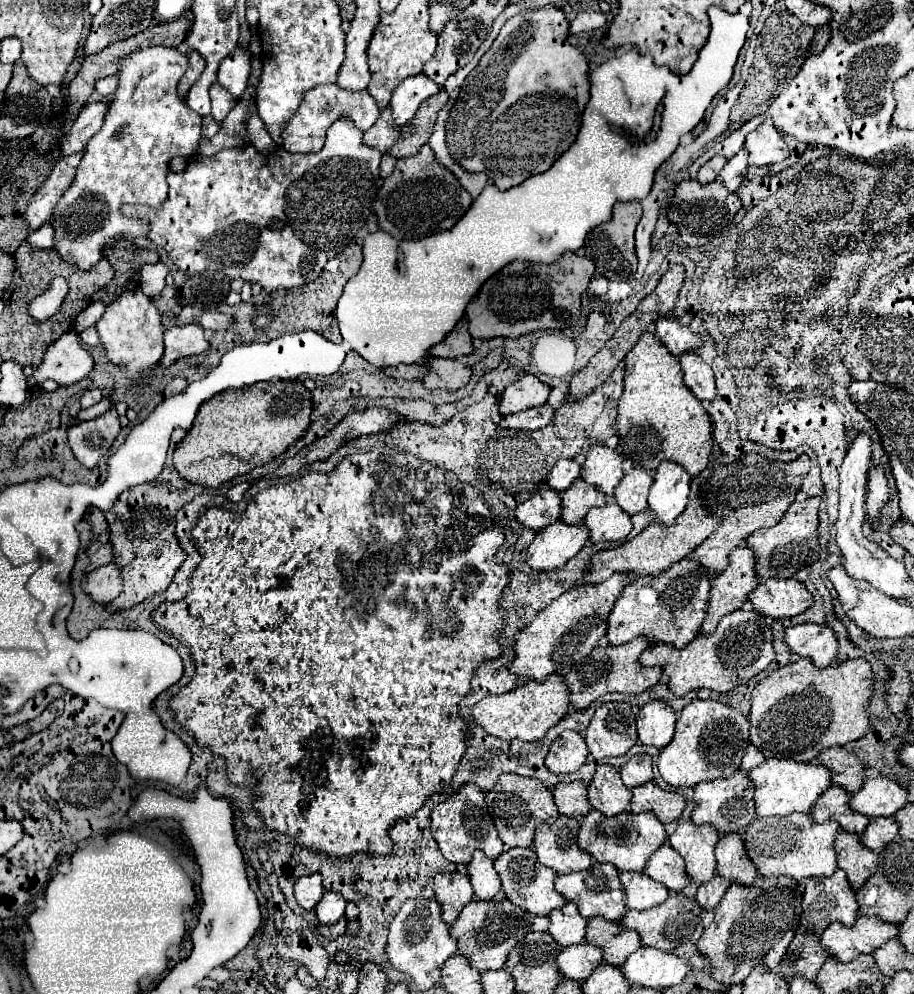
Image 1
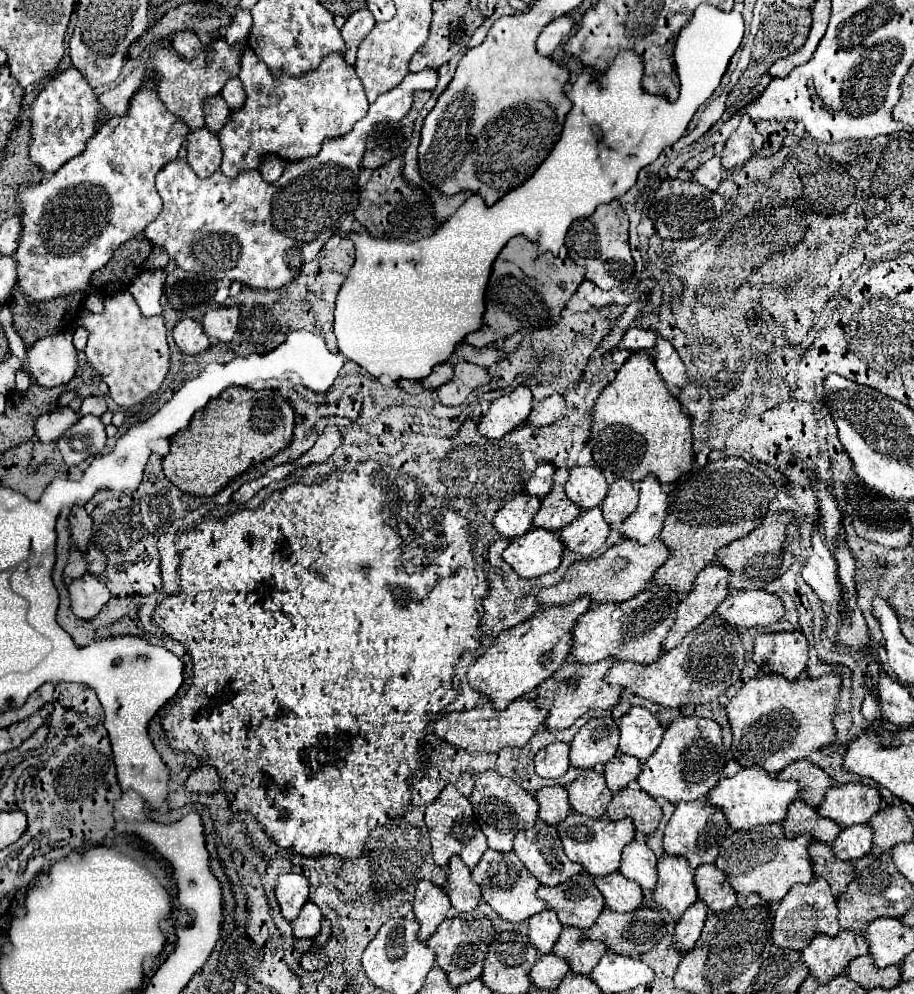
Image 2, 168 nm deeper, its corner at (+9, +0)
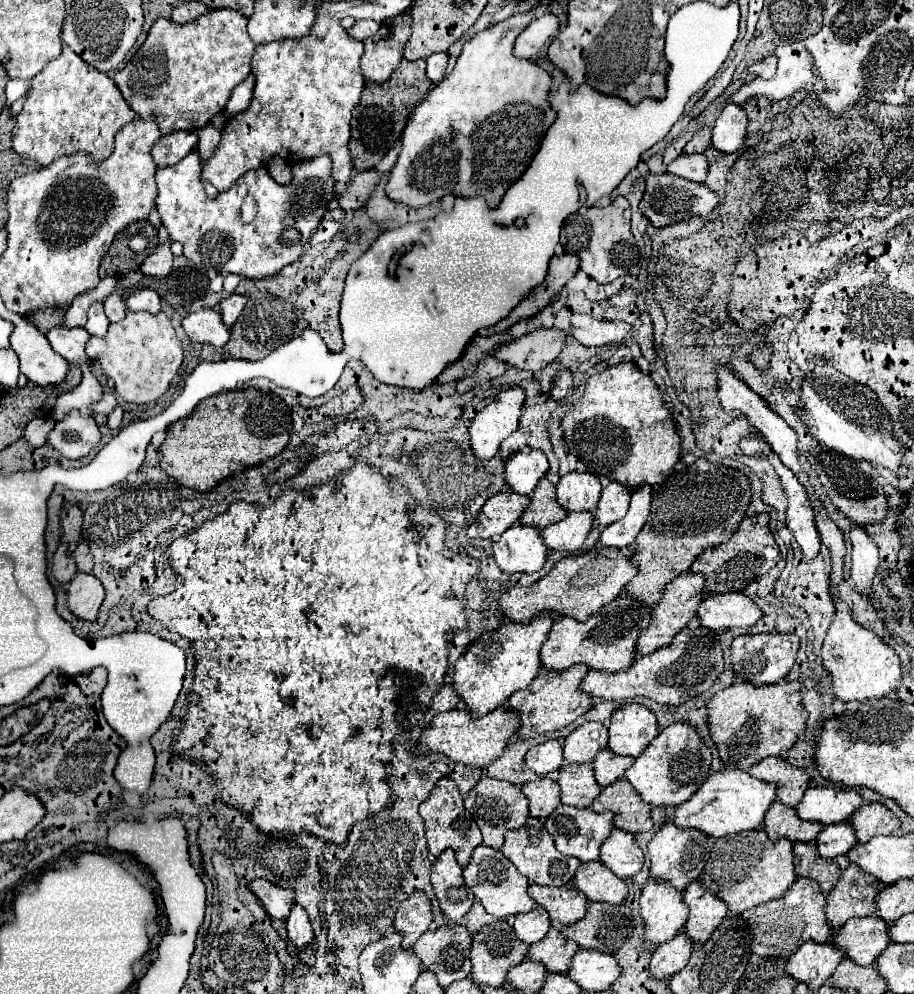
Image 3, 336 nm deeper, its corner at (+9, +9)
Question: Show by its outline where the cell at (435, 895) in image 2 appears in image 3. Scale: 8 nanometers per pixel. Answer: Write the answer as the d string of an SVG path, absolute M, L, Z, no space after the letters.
M414 892L396 912L394 928L404 934L402 948L410 948L432 924L432 900L424 892Z

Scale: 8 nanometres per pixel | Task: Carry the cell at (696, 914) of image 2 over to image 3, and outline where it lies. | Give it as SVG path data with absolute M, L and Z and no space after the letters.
M682 926L682 930L678 930L678 934L670 942L664 942L654 950L650 972L656 978L670 978L674 972L682 970L682 966L690 960L690 954L692 942L686 928Z

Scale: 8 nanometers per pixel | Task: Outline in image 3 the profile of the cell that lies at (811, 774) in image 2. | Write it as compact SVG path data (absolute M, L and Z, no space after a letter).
M766 758L762 760L762 764L756 764L750 774L764 782L774 782L778 786L778 798L792 808L800 804L804 792L810 786L810 776L806 768L794 766L784 758Z

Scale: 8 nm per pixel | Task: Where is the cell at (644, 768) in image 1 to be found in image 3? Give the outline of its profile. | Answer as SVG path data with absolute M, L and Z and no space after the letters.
M606 748L606 750L598 752L598 756L592 764L594 772L596 772L596 782L600 786L610 786L612 782L620 780L632 764L634 764L634 758L618 756L618 754L610 752L610 748Z

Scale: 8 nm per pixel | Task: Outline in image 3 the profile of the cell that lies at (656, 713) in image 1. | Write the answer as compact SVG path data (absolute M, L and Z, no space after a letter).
M628 702L614 710L608 730L608 748L614 754L636 758L658 736L658 722L646 706Z

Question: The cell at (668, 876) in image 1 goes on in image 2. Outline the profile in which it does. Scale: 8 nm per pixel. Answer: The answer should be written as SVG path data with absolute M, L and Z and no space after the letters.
M638 839L630 841L626 849L622 851L622 861L618 871L630 879L636 881L642 889L654 889L656 883L656 855L652 849L648 849L646 843L640 843Z

